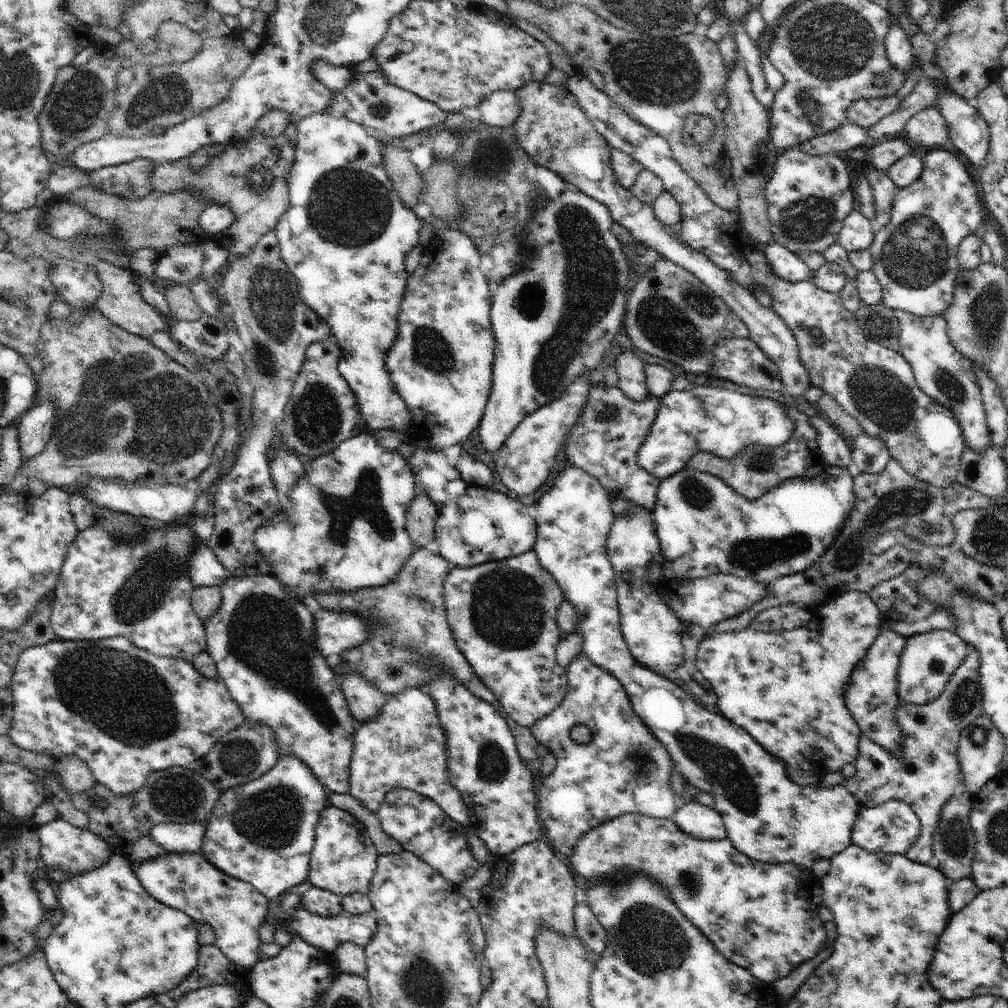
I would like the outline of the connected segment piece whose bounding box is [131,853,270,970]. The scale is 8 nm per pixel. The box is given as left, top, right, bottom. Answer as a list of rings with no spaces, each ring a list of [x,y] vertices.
[[[201,853],[196,854],[166,854],[142,862],[142,864],[131,864],[134,874],[144,889],[161,904],[188,914],[196,924],[208,924],[212,926],[216,940],[214,946],[220,950],[230,962],[245,970],[252,969],[260,960],[260,926],[268,916],[268,904],[270,902],[260,894],[252,884],[233,878],[223,871],[216,869]]]

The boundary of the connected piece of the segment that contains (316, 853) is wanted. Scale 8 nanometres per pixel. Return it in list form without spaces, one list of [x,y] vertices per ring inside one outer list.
[[[329,807],[320,812],[320,822],[316,822],[315,832],[308,872],[312,886],[341,897],[353,893],[368,895],[379,855],[364,826],[352,814]]]

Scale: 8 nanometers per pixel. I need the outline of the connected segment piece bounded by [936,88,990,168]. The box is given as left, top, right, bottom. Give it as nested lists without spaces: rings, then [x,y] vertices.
[[[938,88],[936,107],[946,120],[949,140],[954,148],[966,156],[970,164],[978,168],[984,166],[990,138],[988,124],[982,114],[958,94],[950,94],[948,88]]]

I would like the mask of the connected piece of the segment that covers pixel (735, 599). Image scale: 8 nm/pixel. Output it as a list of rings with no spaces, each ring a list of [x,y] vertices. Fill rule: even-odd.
[[[714,574],[706,576],[706,578],[696,578],[696,580],[679,580],[675,577],[668,580],[666,576],[662,576],[658,590],[662,595],[669,597],[671,602],[668,608],[682,623],[698,624],[709,629],[728,618],[733,618],[743,614],[746,610],[750,610],[754,604],[758,604],[766,596],[768,586],[770,584],[756,582],[752,578]]]

